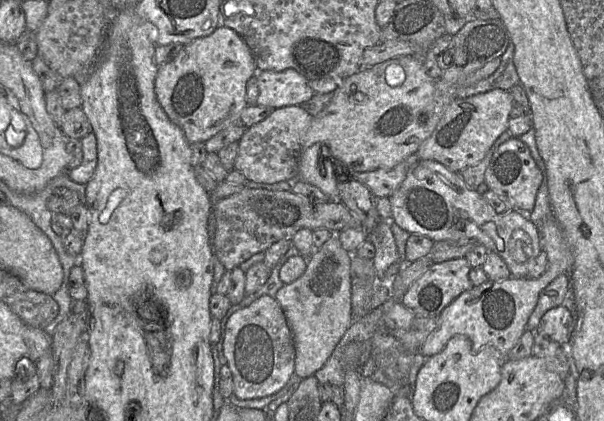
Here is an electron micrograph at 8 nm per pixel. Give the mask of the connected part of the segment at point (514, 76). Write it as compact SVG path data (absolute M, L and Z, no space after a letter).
M510 41L500 58L500 66L492 75L471 86L459 89L456 97L467 98L497 88L508 91L513 86L520 84L520 79L514 65L514 43L512 41Z

